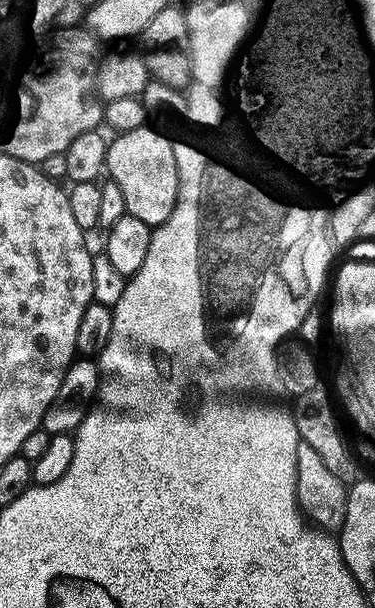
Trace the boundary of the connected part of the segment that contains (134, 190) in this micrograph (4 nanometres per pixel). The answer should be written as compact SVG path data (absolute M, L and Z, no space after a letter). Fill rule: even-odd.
M155 126L132 130L130 134L118 134L108 143L106 175L116 184L125 198L127 215L145 222L152 230L161 227L173 210L177 210L177 198L181 190L181 178L177 174L175 140L166 131Z

